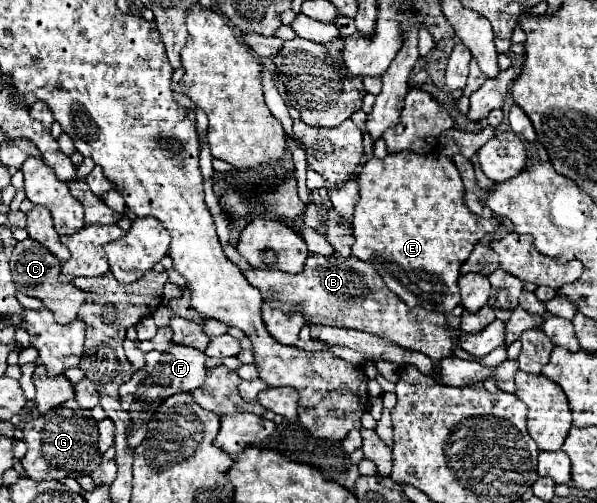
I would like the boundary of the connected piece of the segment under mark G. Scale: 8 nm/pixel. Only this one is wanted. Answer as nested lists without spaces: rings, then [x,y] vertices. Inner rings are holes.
[[[72,401],[48,411],[46,417],[42,415],[28,421],[24,427],[24,443],[28,445],[28,451],[22,457],[22,467],[34,481],[64,477],[78,479],[90,475],[102,463],[102,453],[98,453],[98,421],[92,415],[84,415]]]

